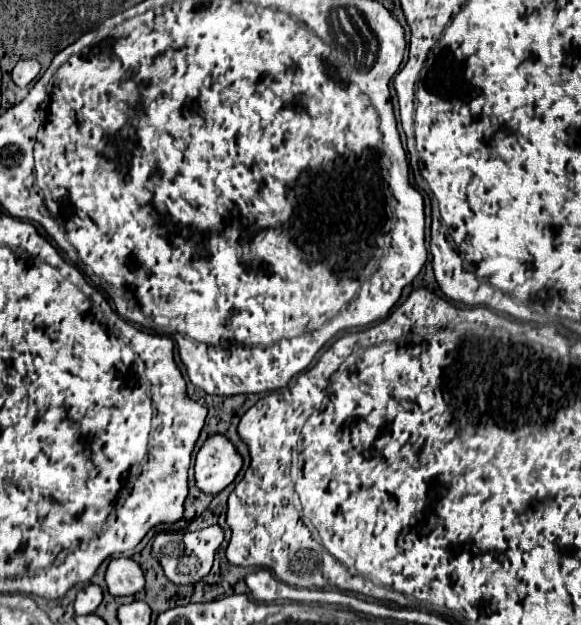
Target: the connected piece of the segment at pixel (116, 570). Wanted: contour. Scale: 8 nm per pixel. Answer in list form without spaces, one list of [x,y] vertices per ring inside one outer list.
[[[120,556],[108,564],[106,584],[112,596],[134,596],[140,590],[144,590],[146,580],[136,560],[128,556]]]

